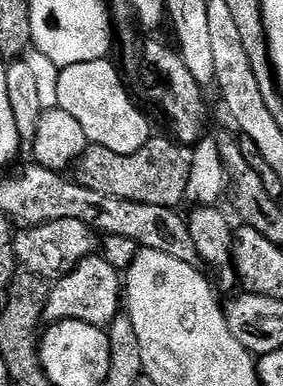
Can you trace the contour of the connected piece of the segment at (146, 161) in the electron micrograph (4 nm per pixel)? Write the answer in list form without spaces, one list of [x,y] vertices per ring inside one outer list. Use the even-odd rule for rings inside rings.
[[[153,135],[134,155],[118,155],[106,151],[106,147],[89,144],[74,166],[74,180],[98,195],[110,195],[114,199],[126,199],[134,203],[150,203],[150,207],[176,209],[184,205],[187,181],[190,179],[189,154],[175,140]]]

